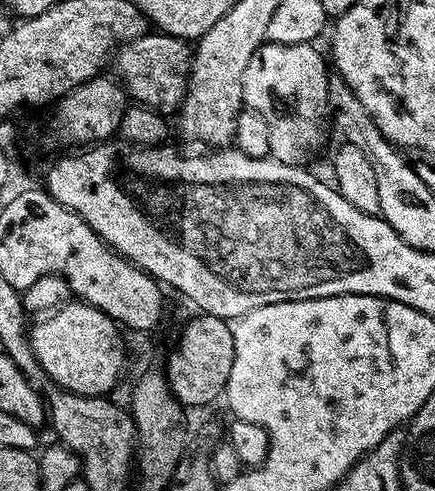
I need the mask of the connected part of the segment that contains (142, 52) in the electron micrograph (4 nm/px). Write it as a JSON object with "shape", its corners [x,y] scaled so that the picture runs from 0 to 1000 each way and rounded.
{"shape":[[[347,61],[336,73],[317,73],[280,92],[262,116],[260,130],[274,136],[271,161],[287,173],[294,198],[313,214],[393,232],[421,218],[421,202],[430,196],[441,112],[441,92],[414,73],[389,73],[379,65]]]}

